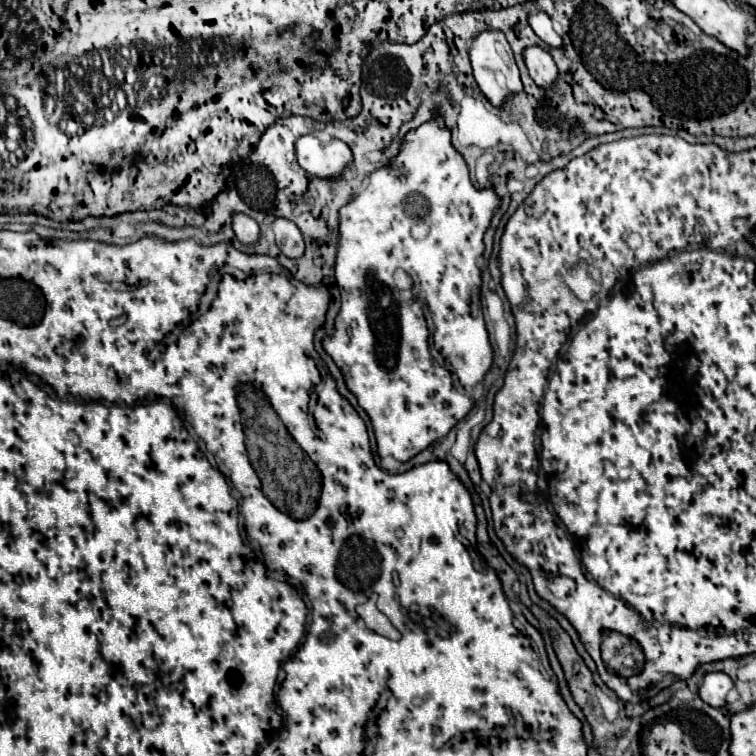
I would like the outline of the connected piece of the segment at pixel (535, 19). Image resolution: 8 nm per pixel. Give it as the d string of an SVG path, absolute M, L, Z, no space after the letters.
M542 10L530 12L530 14L528 14L528 22L530 22L532 30L534 30L548 46L554 46L554 48L562 46L562 38L554 32L552 20L550 20L550 16L548 16L546 12L542 12Z

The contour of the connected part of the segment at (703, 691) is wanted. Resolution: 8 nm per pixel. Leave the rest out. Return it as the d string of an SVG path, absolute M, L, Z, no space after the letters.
M708 672L702 680L702 686L698 688L698 694L700 698L710 704L710 706L724 706L726 702L726 694L730 692L730 688L734 686L732 678L724 672Z

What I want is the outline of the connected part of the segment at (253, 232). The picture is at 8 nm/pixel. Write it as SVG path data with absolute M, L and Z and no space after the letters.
M242 212L232 214L232 228L234 228L236 238L238 238L242 244L252 244L252 242L256 242L256 238L258 238L258 234L260 234L258 222L256 222L254 218L250 218L248 214L242 214Z

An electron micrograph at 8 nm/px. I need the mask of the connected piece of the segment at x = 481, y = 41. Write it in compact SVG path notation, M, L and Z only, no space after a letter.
M484 30L484 32L476 34L470 40L470 60L472 60L472 68L474 68L474 78L480 86L480 90L494 106L500 106L506 98L510 98L512 94L522 90L514 54L510 50L506 36L500 30Z

